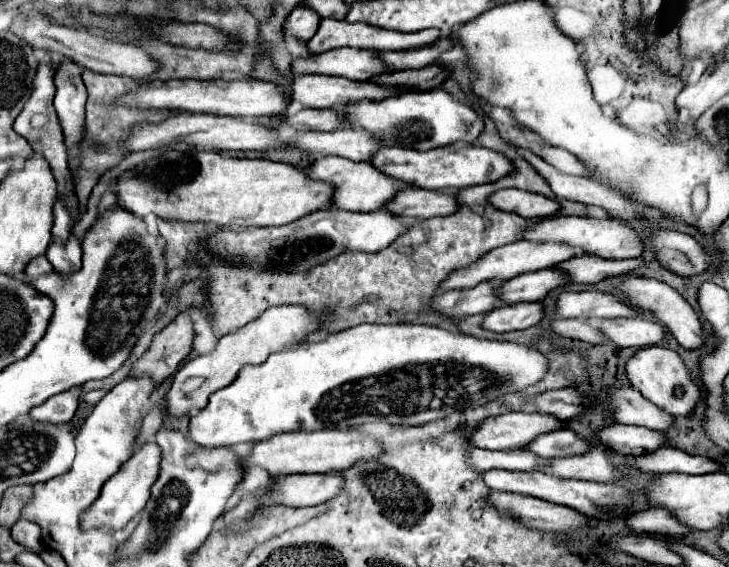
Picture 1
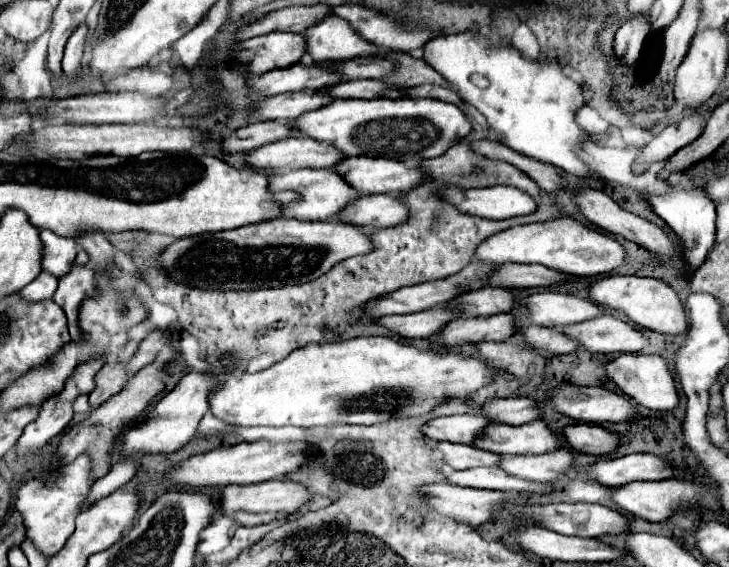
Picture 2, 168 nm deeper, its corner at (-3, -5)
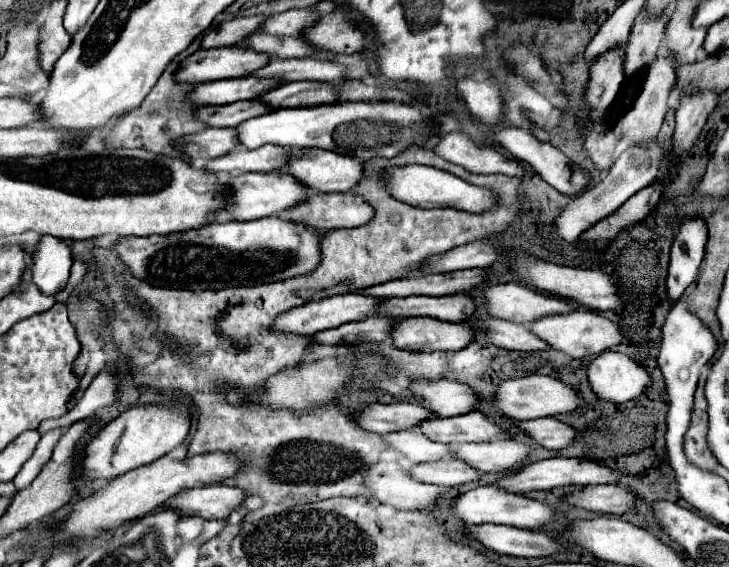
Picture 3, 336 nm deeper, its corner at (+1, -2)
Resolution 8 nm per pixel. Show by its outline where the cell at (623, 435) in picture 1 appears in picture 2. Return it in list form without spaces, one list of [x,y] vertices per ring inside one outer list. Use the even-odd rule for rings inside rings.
[[[589,424],[565,426],[563,436],[571,450],[583,452],[583,454],[595,454],[595,456],[609,454],[621,444],[619,436],[615,436],[613,432],[601,426],[589,426]]]

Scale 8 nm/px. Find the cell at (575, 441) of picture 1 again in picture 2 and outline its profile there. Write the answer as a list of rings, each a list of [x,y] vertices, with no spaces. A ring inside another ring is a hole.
[[[533,420],[521,426],[489,424],[473,446],[495,454],[543,454],[557,450],[561,442],[541,420]]]

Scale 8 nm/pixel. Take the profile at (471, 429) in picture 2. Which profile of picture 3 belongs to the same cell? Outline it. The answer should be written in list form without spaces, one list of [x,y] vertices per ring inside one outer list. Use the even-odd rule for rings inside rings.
[[[393,403],[393,405],[371,405],[365,407],[359,421],[367,431],[387,435],[393,431],[413,431],[423,421],[435,419],[437,415],[415,403]]]

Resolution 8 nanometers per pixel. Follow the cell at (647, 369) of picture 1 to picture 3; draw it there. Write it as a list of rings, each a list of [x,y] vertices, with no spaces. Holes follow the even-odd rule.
[[[605,351],[591,361],[587,375],[591,389],[613,403],[639,399],[651,387],[651,373],[641,363],[613,351]]]

